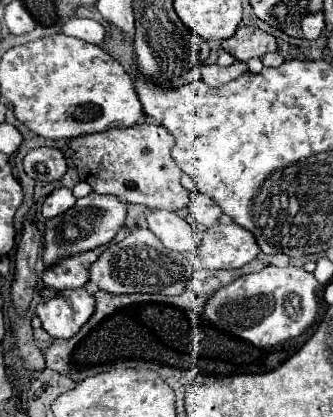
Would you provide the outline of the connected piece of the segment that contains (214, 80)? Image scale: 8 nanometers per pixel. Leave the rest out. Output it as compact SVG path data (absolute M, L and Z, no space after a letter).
M234 62L234 64L228 66L228 68L222 68L222 66L218 66L218 64L210 64L210 66L204 64L200 72L202 72L202 80L204 80L208 86L224 86L224 84L228 84L230 80L242 76L246 70L248 70L246 64Z

